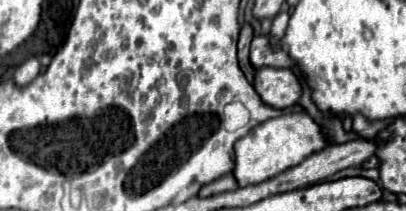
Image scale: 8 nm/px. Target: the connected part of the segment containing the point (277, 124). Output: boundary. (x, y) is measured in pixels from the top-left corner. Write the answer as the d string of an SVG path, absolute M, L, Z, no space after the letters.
M290 112L272 120L266 120L254 126L244 138L234 144L234 176L240 186L260 184L278 176L280 172L300 164L300 160L308 158L312 152L320 152L328 146L328 138L322 134L322 128L306 114L306 112Z

